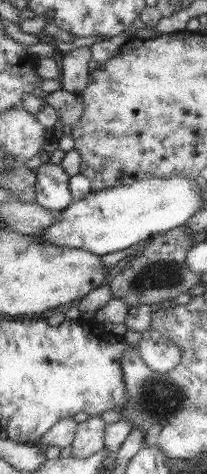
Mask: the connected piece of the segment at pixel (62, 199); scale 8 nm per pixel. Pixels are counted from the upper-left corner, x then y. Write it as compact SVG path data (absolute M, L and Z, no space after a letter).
M45 160L34 172L34 202L40 207L57 213L73 201L68 187L69 175L64 173L61 164L46 164Z

